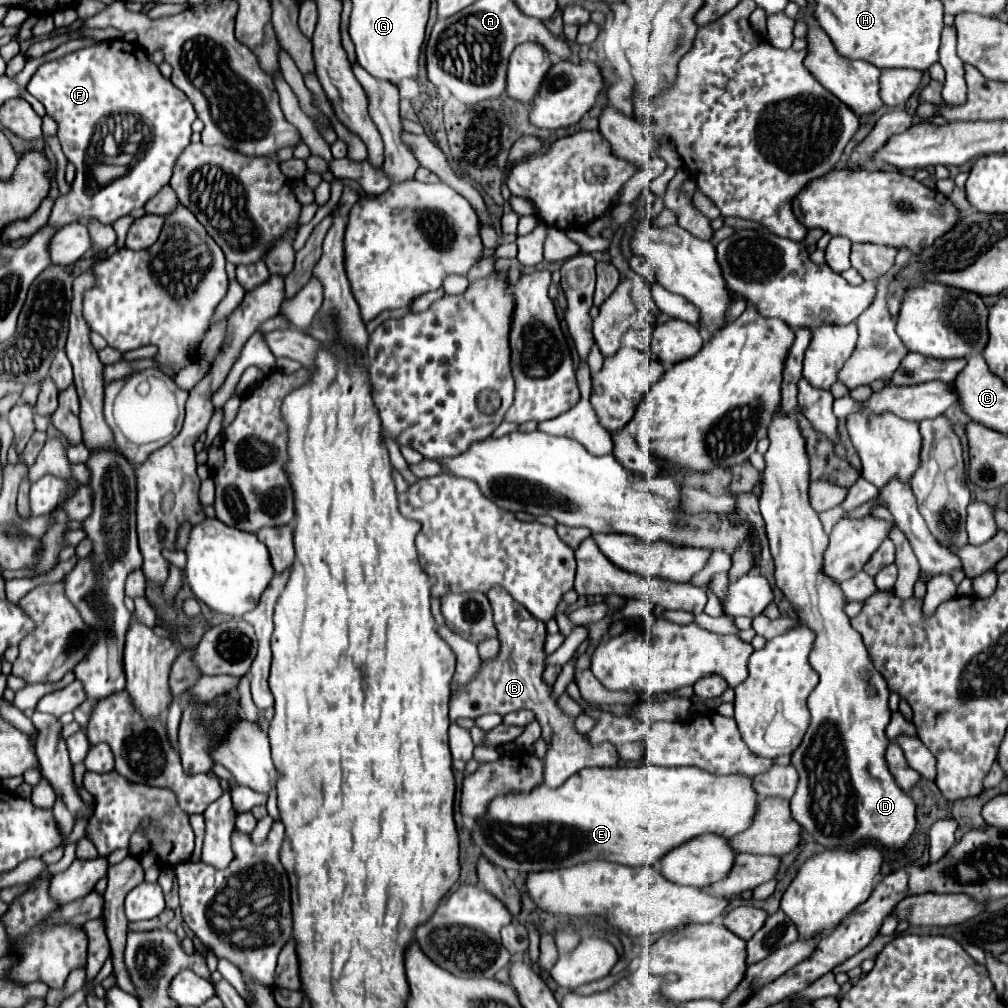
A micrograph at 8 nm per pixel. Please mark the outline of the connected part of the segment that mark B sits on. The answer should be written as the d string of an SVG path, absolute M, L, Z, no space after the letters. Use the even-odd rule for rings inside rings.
M494 587L488 593L492 611L494 611L494 625L498 629L500 651L492 659L482 659L478 673L468 683L460 685L460 689L450 697L450 721L456 719L476 719L486 713L506 713L518 709L532 709L536 719L542 727L542 737L548 743L548 753L544 757L544 785L558 787L570 775L584 767L616 767L620 757L614 745L588 745L586 735L574 729L574 717L566 715L554 695L552 685L542 679L546 669L546 625L536 621L532 613L528 613L518 601L514 601L504 589Z

